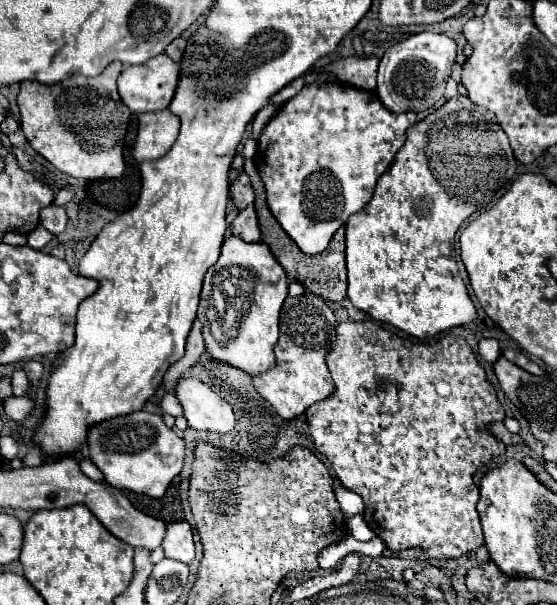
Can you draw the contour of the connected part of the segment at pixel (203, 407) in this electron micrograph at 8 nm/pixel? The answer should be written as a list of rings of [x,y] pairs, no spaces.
[[[179,379],[175,395],[183,407],[183,415],[189,427],[219,433],[233,431],[235,415],[231,405],[199,379]]]

